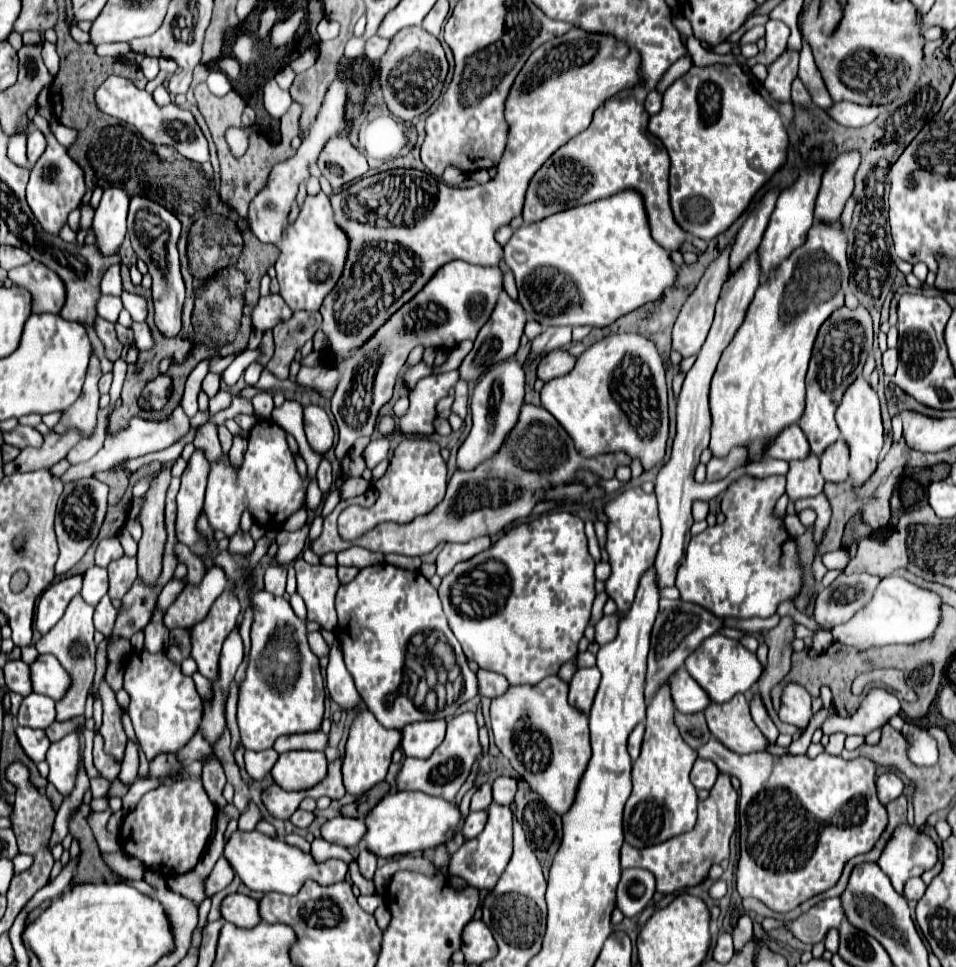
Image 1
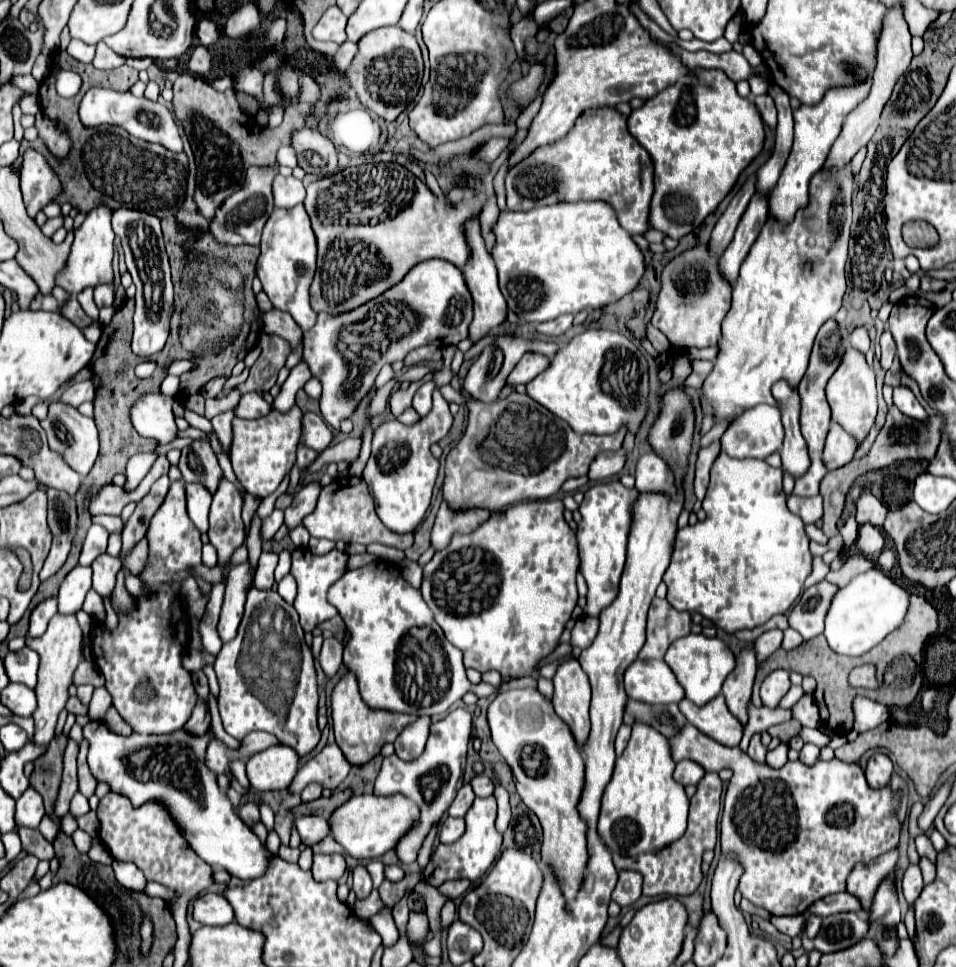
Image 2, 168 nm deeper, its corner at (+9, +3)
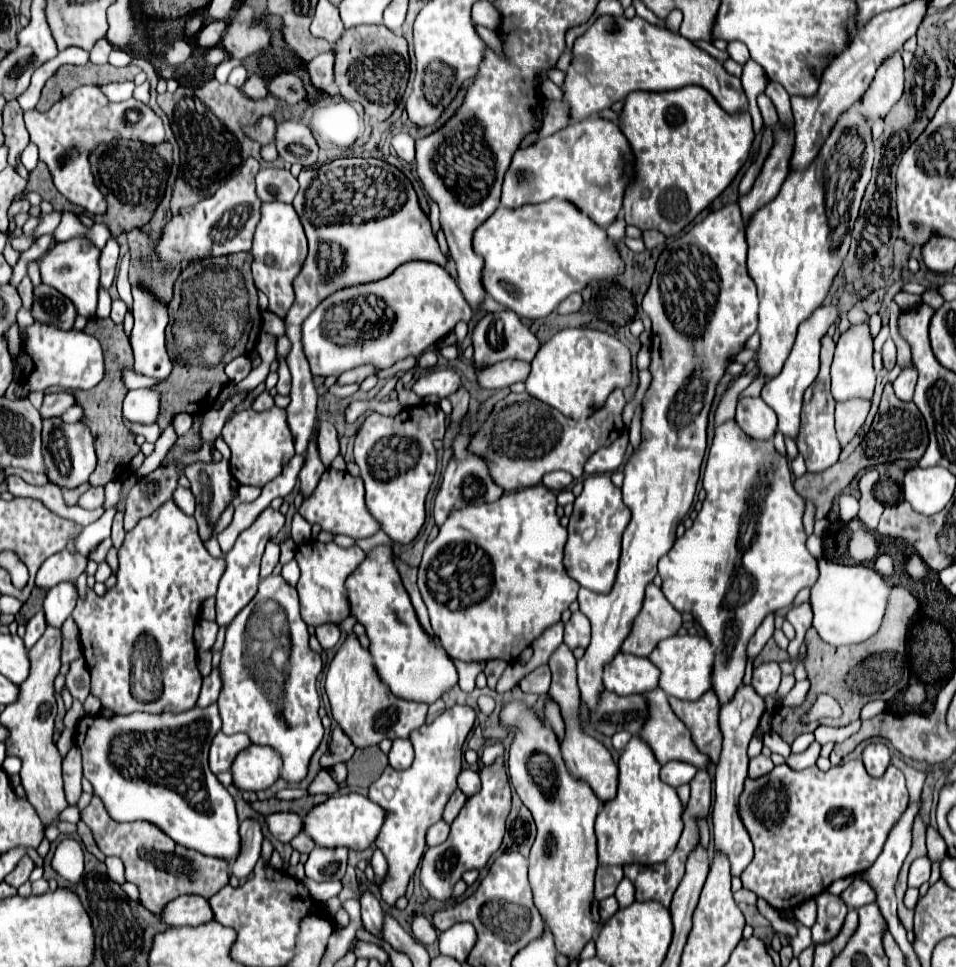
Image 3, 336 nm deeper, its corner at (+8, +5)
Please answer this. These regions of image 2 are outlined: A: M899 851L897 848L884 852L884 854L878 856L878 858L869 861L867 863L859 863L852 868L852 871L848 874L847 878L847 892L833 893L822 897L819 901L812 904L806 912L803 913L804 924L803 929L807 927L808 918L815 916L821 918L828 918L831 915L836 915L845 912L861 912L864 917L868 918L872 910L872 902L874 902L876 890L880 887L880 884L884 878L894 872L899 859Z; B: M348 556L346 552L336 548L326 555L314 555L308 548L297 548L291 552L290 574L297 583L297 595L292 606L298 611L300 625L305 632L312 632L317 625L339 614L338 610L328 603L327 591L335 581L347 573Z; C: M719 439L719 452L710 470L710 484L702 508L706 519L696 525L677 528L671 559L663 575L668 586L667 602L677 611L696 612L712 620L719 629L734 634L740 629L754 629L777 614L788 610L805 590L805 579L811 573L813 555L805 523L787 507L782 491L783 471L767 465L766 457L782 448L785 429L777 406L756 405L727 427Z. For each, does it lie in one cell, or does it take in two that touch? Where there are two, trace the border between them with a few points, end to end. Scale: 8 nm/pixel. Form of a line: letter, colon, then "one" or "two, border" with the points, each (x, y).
A: two, border (846, 892), (849, 892), (858, 901), (861, 911)
B: one
C: two, border (718, 453), (724, 452), (730, 456), (752, 457), (764, 460)

